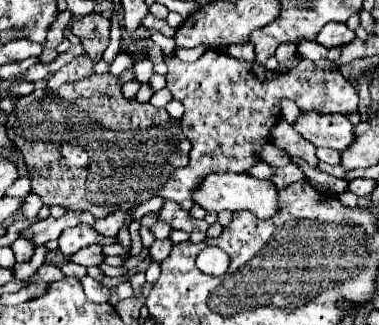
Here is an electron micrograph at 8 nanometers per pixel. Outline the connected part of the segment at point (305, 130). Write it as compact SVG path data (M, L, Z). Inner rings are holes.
M306 112L296 122L296 132L314 146L340 150L354 142L354 124L344 114Z

